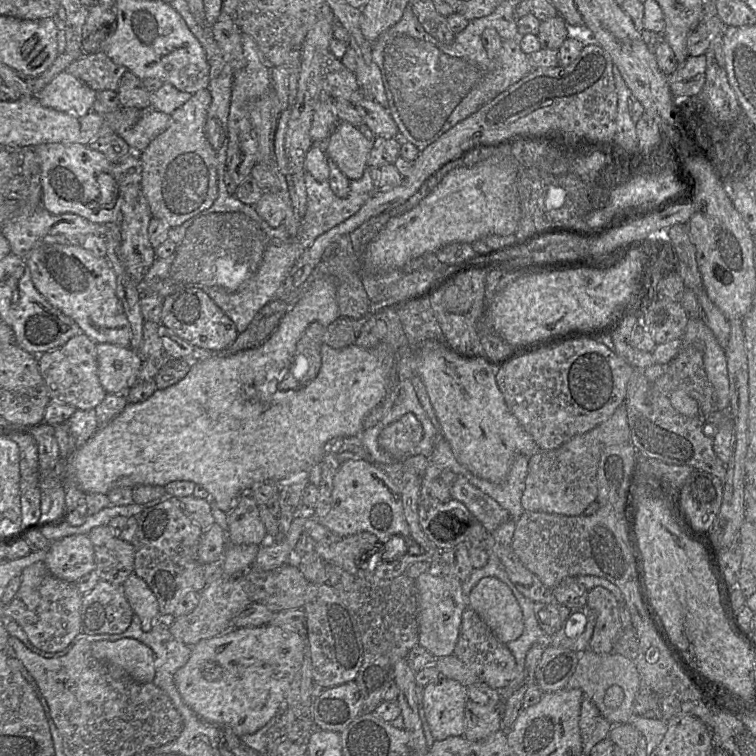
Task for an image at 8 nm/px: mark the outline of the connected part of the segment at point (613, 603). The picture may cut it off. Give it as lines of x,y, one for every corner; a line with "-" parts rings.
602,586
589,590
586,605
596,615
595,627
588,649
596,653
611,653
621,631
620,606
614,594

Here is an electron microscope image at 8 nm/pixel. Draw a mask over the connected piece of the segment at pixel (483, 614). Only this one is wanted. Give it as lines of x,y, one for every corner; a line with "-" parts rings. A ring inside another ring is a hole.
484,577
473,587
469,606
486,623
497,639
507,644
523,632
523,614
510,588
500,579

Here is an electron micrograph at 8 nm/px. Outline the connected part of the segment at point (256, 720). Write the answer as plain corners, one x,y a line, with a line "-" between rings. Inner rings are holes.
266,624
231,628
192,647
187,663
174,675
184,702
203,721
229,728
239,738
262,729
280,710
301,667
306,637

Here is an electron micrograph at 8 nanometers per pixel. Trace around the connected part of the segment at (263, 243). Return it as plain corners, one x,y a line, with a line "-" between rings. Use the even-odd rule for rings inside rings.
227,143
217,152
218,196
207,210
186,221
183,225
171,228
168,239
175,243
175,251
167,258
155,258
141,282
142,294
165,298
183,288
201,289
206,292
217,306
234,322
237,331
243,333
255,315
270,301
274,300
278,289
287,278
291,268
314,241
332,228
355,215
374,194
375,185
366,173
358,180
350,181
347,197
339,198
332,192
328,181
318,182
305,172
304,182
307,191
307,209
302,218
298,234
291,237
284,224
278,228
270,227
255,211
254,206
239,201
227,190
224,178
226,174

